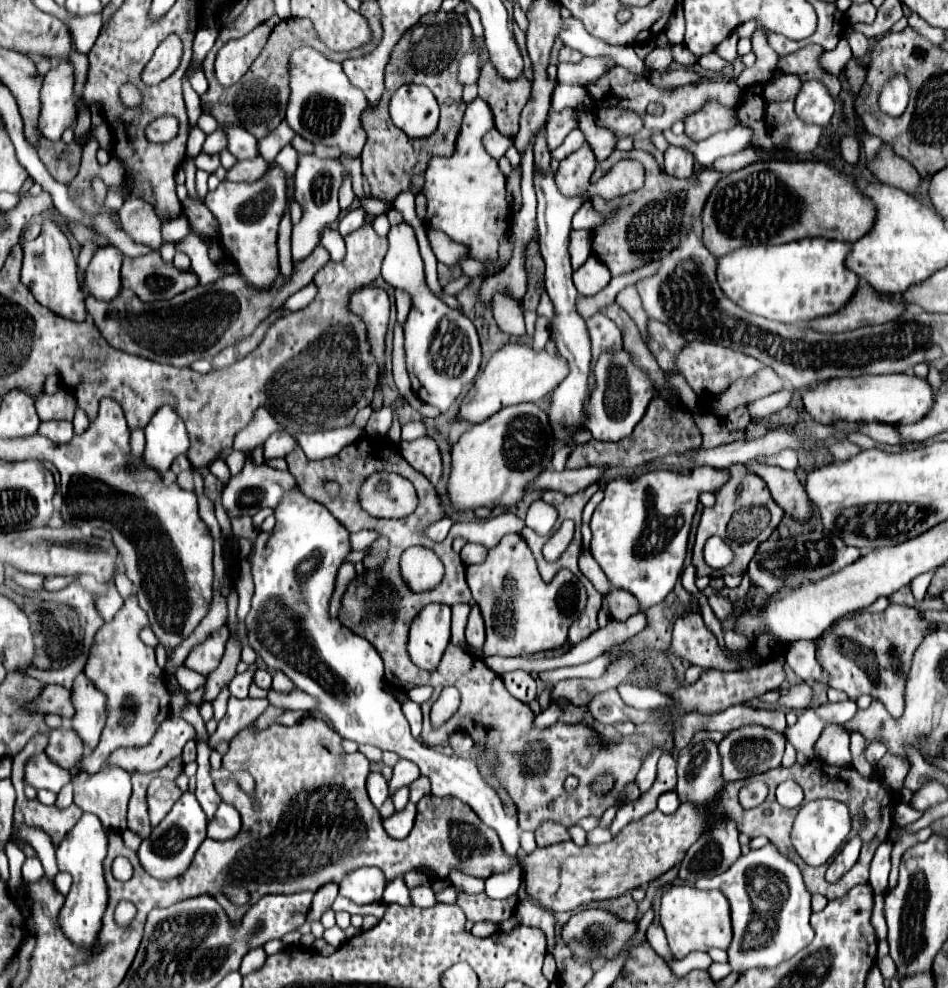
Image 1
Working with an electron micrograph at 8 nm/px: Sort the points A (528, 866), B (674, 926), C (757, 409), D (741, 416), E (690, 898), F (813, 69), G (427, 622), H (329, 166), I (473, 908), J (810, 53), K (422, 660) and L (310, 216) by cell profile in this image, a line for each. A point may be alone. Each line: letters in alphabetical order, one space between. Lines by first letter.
A
B E
C
D
F J
G K
H L
I

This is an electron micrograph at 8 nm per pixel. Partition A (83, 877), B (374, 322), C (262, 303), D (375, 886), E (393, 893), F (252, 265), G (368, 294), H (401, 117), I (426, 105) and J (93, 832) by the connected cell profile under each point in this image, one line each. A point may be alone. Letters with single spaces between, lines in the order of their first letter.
A J
B G
C
D
E
F
H I

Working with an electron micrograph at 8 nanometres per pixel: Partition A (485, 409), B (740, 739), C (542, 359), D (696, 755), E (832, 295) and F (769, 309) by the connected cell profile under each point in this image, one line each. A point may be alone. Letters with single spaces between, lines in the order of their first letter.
A C
B
D
E F

